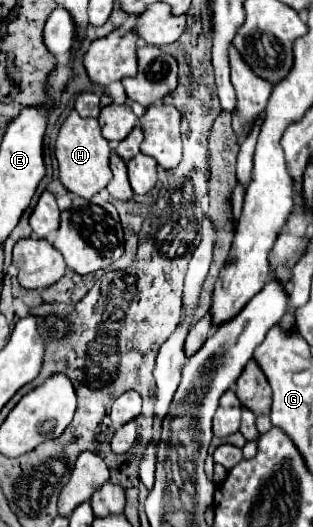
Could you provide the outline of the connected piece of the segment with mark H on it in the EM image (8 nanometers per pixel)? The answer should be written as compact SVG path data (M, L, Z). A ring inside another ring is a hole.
M75 111L67 115L63 121L57 141L55 141L55 157L59 163L59 179L61 185L75 193L77 197L91 199L95 193L107 187L109 183L109 141L103 139L101 127L97 119L83 119Z

